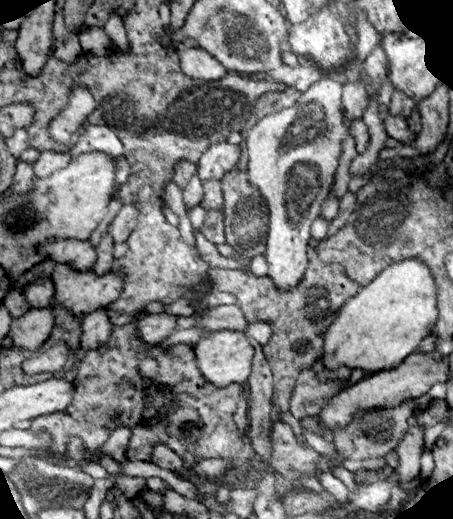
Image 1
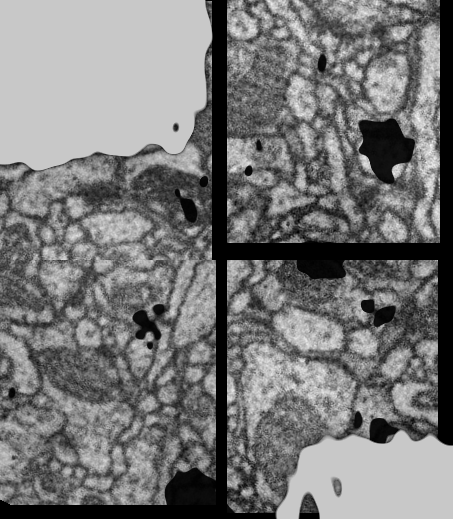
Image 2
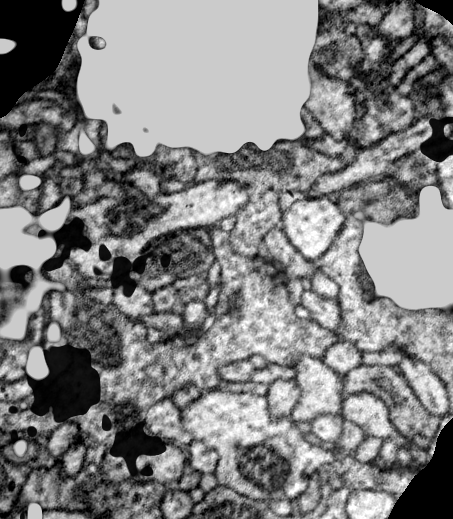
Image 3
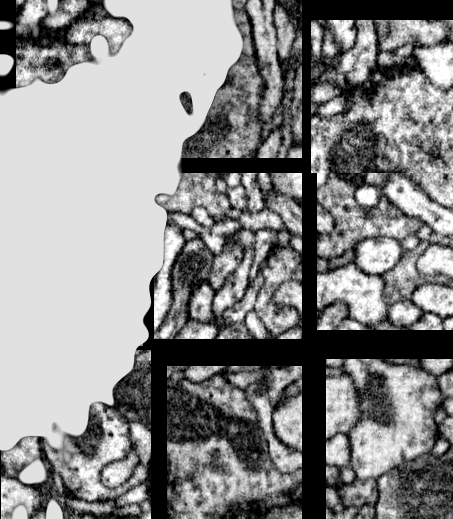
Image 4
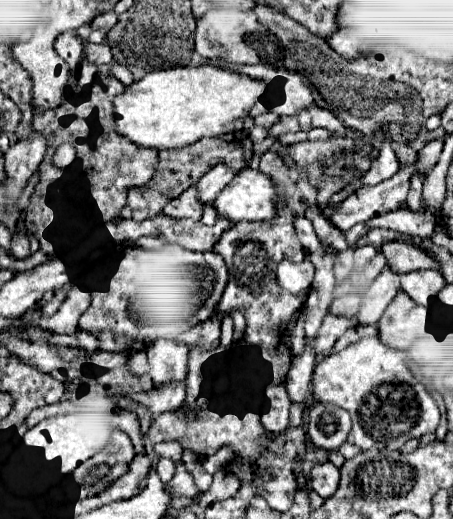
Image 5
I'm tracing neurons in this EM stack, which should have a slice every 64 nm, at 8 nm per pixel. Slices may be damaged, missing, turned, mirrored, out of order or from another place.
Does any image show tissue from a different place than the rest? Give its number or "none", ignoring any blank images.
2

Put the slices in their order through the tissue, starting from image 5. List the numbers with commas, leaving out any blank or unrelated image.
5, 3, 1, 4

